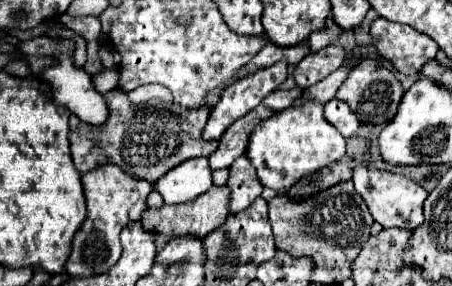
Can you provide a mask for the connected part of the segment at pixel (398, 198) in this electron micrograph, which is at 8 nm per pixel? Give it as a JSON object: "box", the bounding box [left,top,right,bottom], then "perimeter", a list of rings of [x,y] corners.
{"box":[352,164,428,230],"perimeter":[[[358,164],[354,168],[352,182],[354,182],[356,192],[368,204],[368,210],[370,210],[372,218],[376,222],[380,222],[384,228],[400,226],[400,228],[414,230],[414,228],[418,228],[424,222],[422,204],[424,204],[428,192],[422,186],[418,186],[416,182],[412,182],[410,178],[406,178],[404,174],[394,174],[394,172],[388,172],[388,170],[378,170],[374,164]]]}

